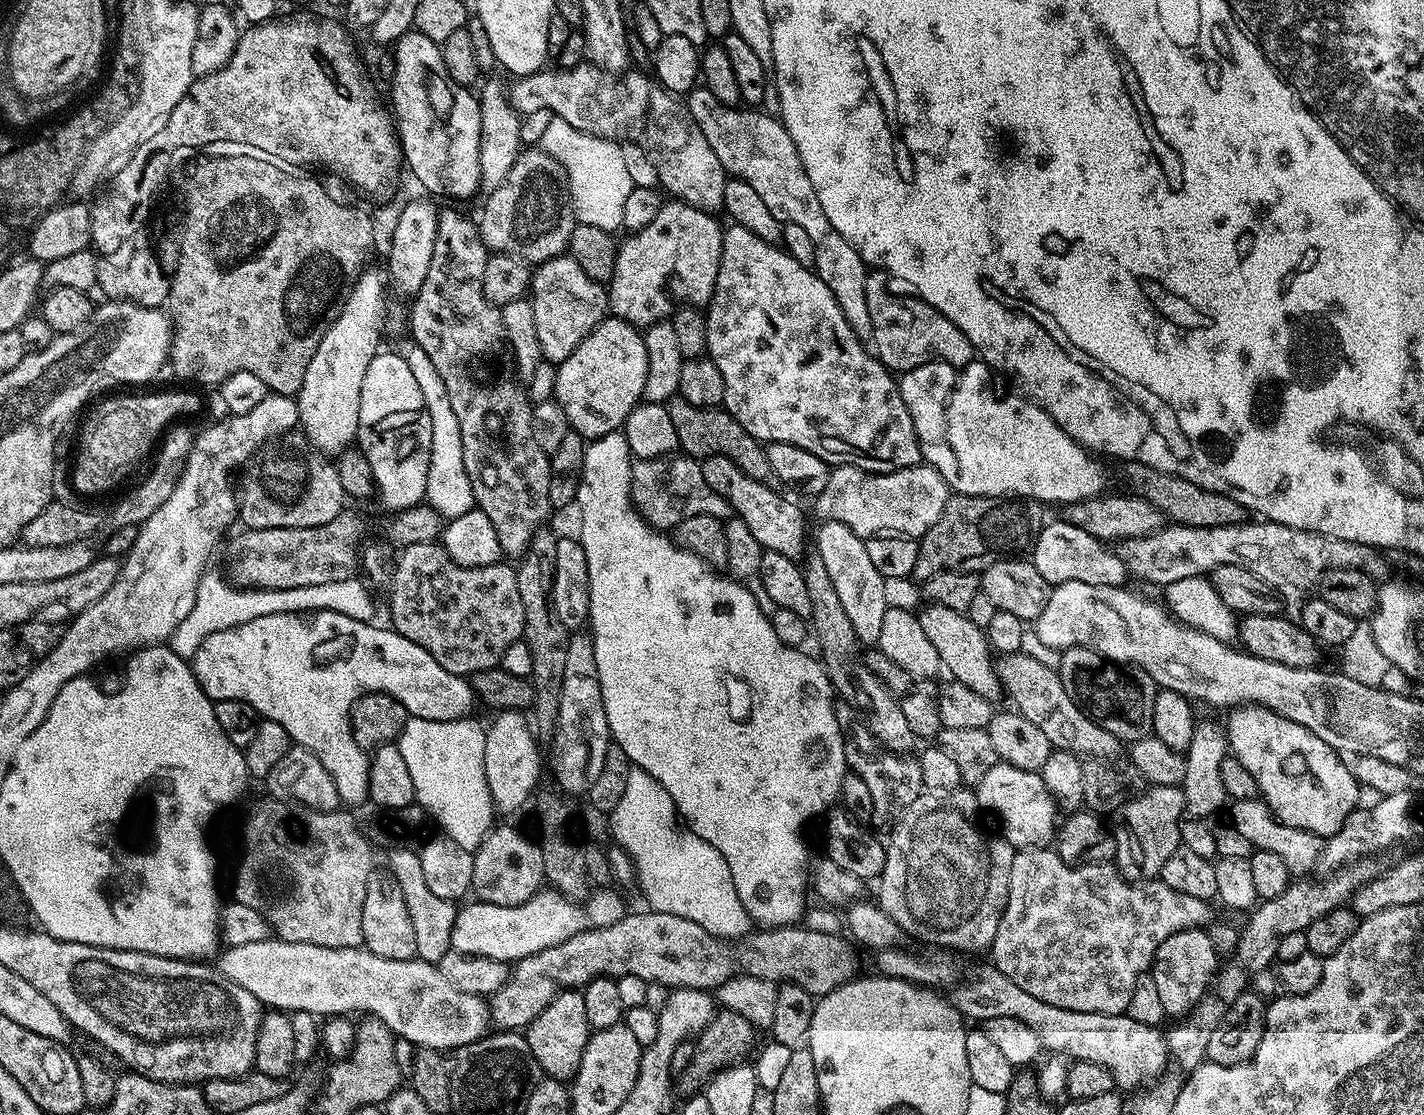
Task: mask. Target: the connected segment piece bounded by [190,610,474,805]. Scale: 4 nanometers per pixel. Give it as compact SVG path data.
M320 610L309 619L312 621L307 624L304 621L307 619L303 615L275 612L269 616L254 618L254 622L246 622L210 634L204 639L202 646L198 646L198 650L193 654L190 661L192 673L195 674L197 682L211 700L214 702L218 700L250 702L250 706L254 706L254 710L258 710L258 714L263 719L278 722L278 726L282 726L288 737L292 739L293 745L310 750L310 754L314 754L314 758L318 758L318 762L322 762L322 766L326 766L326 770L330 770L330 778L334 778L334 786L338 786L338 794L345 805L360 804L363 800L367 801L370 796L370 756L365 748L358 746L358 742L354 742L354 734L352 733L352 707L356 705L358 698L362 698L371 692L386 692L398 702L402 702L402 706L406 706L409 717L418 720L433 720L434 722L459 720L467 717L471 713L468 711L471 710L472 704L474 705L469 681L465 677L450 674L450 670L442 670L442 666L438 666L438 662L434 662L434 658L430 658L430 654L426 654L426 650L422 650L422 646L418 646L418 642L410 642L410 638L398 634L391 627L375 628L374 625L367 624L364 620L356 619L355 615L347 616L346 614Z

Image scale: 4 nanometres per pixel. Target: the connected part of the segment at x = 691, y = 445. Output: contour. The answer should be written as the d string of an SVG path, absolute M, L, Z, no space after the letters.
M679 398L667 401L666 407L670 418L674 421L674 432L678 434L680 448L687 455L693 458L703 458L706 456L725 456L730 458L754 482L765 484L767 488L779 489L781 487L778 474L774 474L774 469L770 466L770 461L764 453L765 445L746 434L742 426L731 414L719 408L699 408L690 406L690 402Z

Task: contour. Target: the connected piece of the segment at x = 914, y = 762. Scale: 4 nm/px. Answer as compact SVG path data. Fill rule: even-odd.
M837 699L835 705L838 726L840 731L844 733L844 753L849 769L855 776L862 778L862 782L866 782L870 794L874 794L874 798L878 802L889 800L892 804L915 805L912 803L919 798L920 792L922 793L924 788L919 759L903 758L895 752L889 752L875 736L868 733L868 729L864 727L846 701Z

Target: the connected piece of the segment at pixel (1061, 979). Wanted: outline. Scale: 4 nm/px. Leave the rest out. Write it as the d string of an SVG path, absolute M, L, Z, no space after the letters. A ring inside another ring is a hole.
M1051 847L1046 848L1026 848L1016 852L1016 857L1010 870L1010 890L1008 891L1008 901L1004 907L1002 918L998 922L998 934L994 934L994 942L990 949L991 963L995 964L1006 978L1018 982L1022 990L1034 994L1042 1002L1050 1002L1050 1006L1058 1006L1066 1010L1075 1012L1097 1012L1103 1016L1118 1016L1124 1014L1130 1006L1131 996L1136 991L1137 984L1141 977L1151 969L1153 960L1156 959L1158 946L1170 938L1170 934L1185 932L1191 928L1204 928L1213 923L1213 905L1202 898L1190 898L1190 894L1178 894L1170 890L1170 886L1161 884L1159 879L1147 882L1133 882L1125 880L1120 874L1119 868L1111 863L1107 864L1081 864L1073 866L1062 862L1060 853Z

